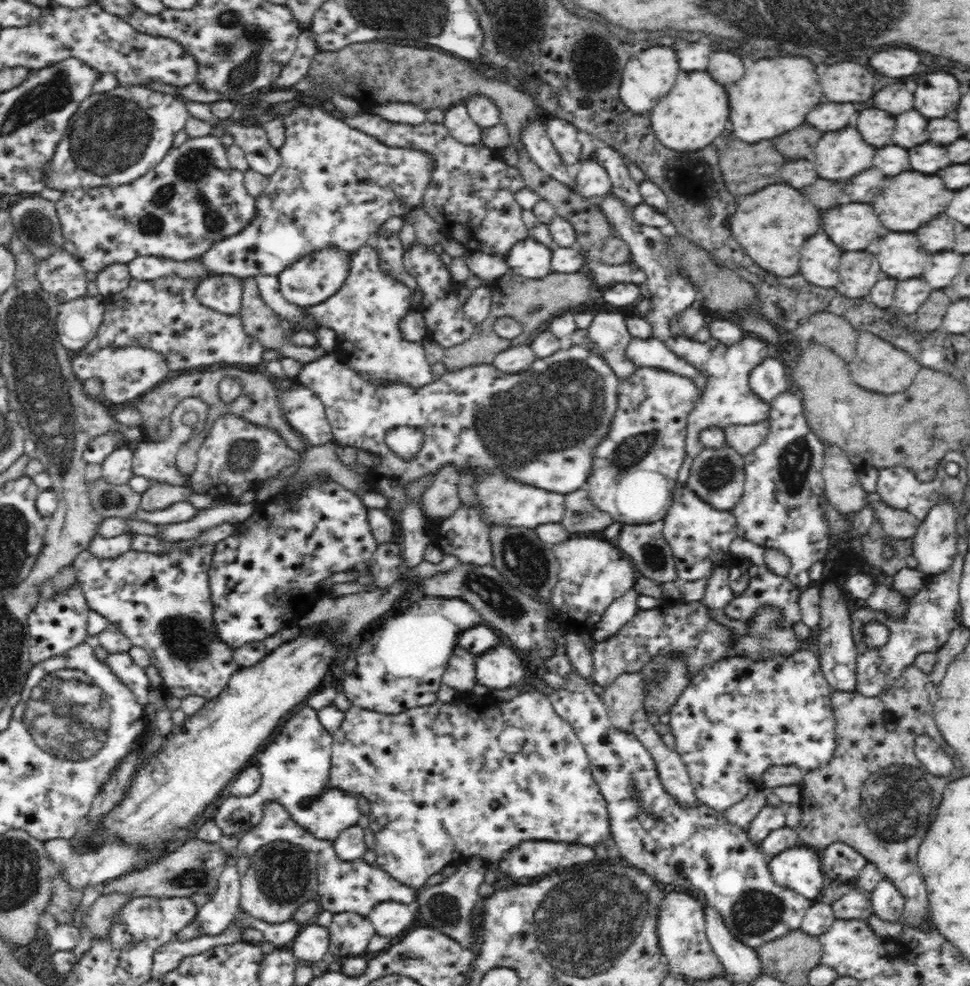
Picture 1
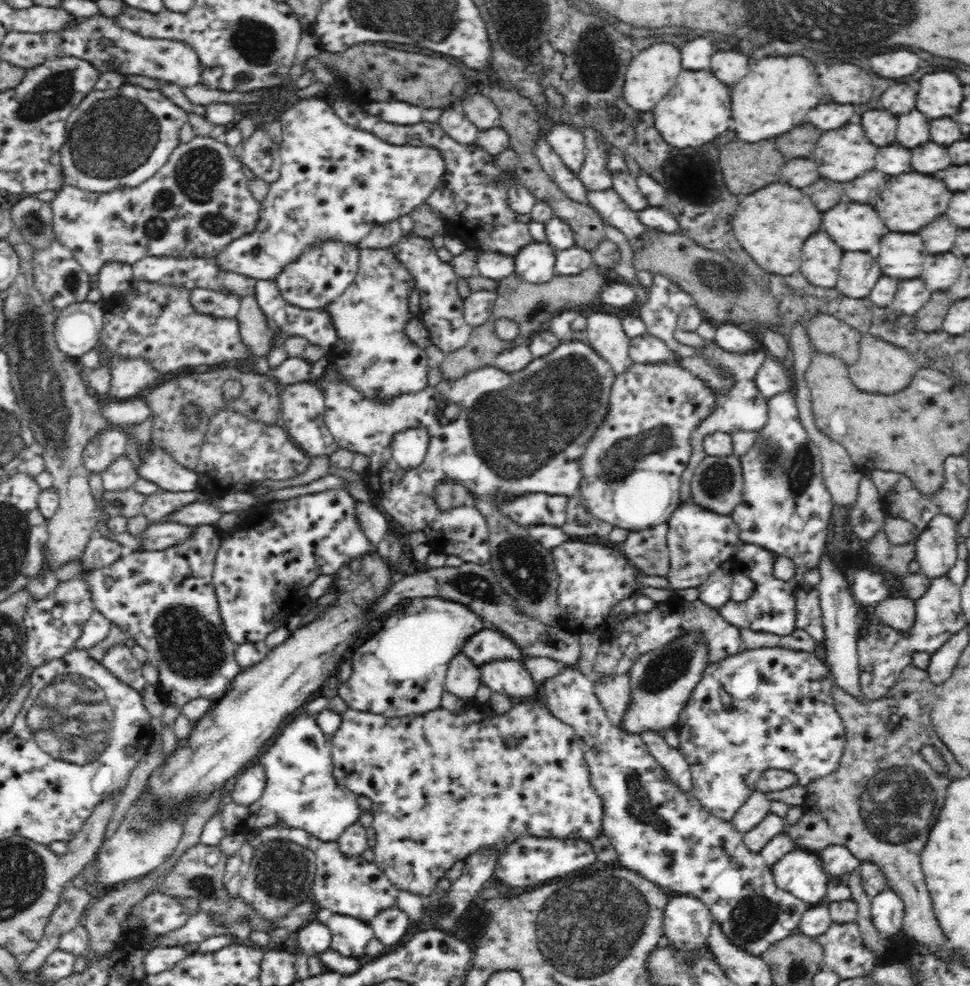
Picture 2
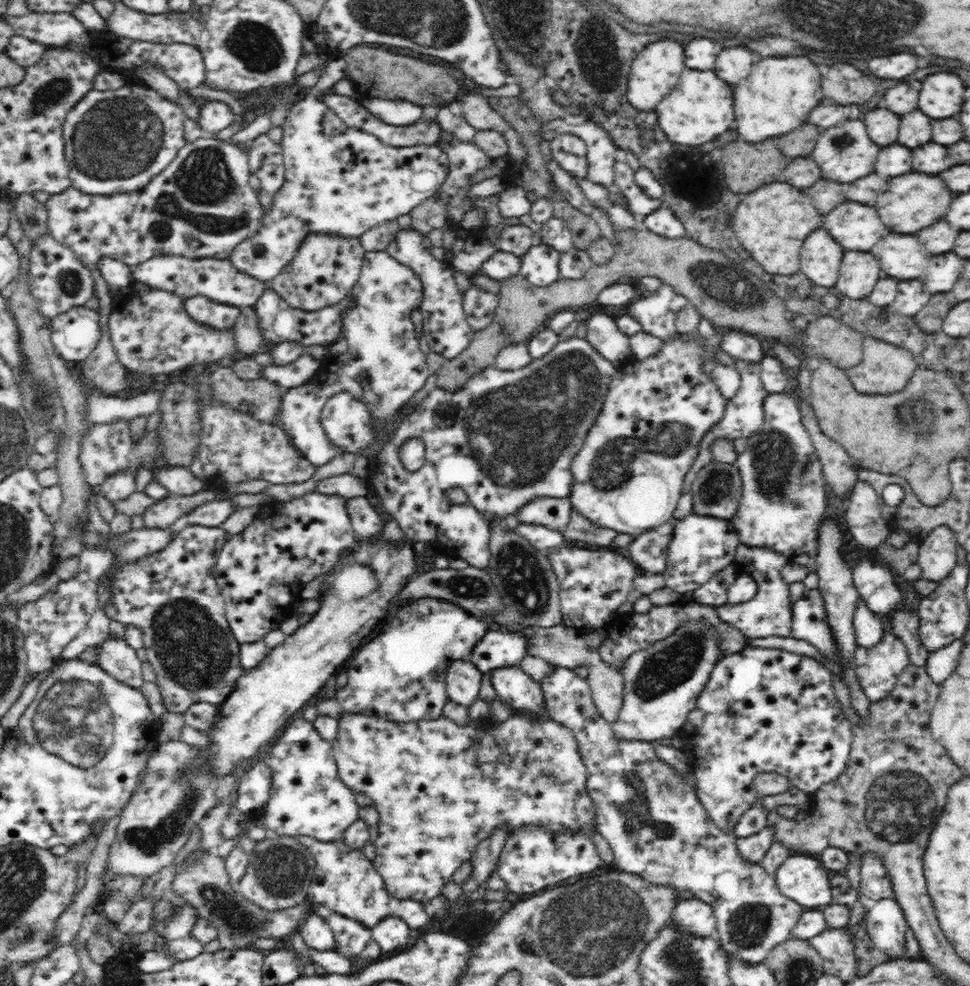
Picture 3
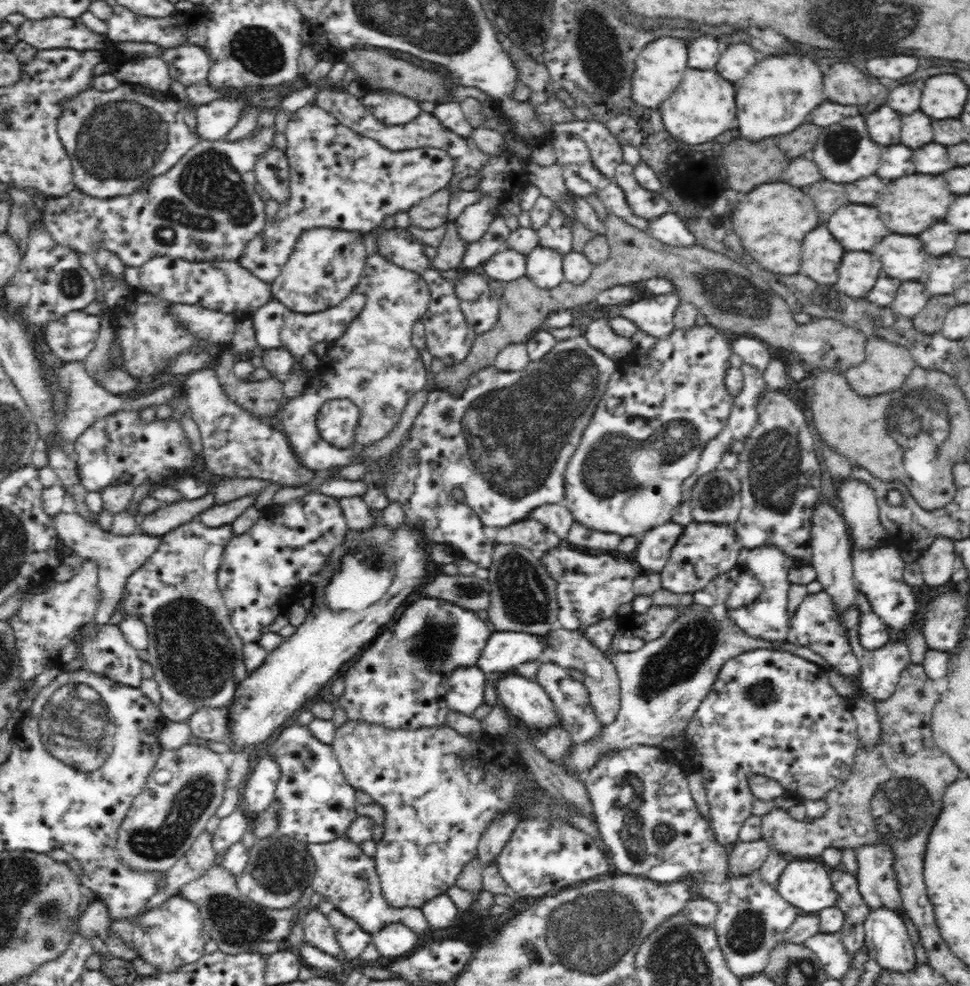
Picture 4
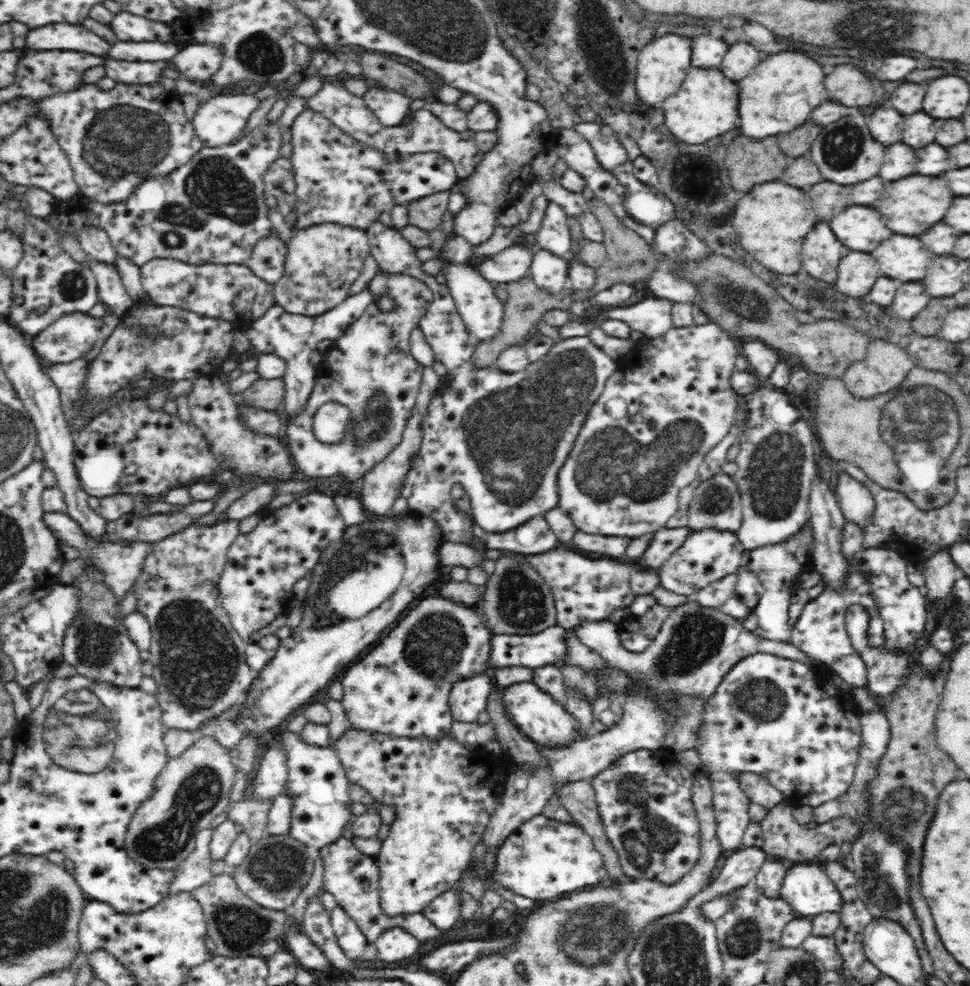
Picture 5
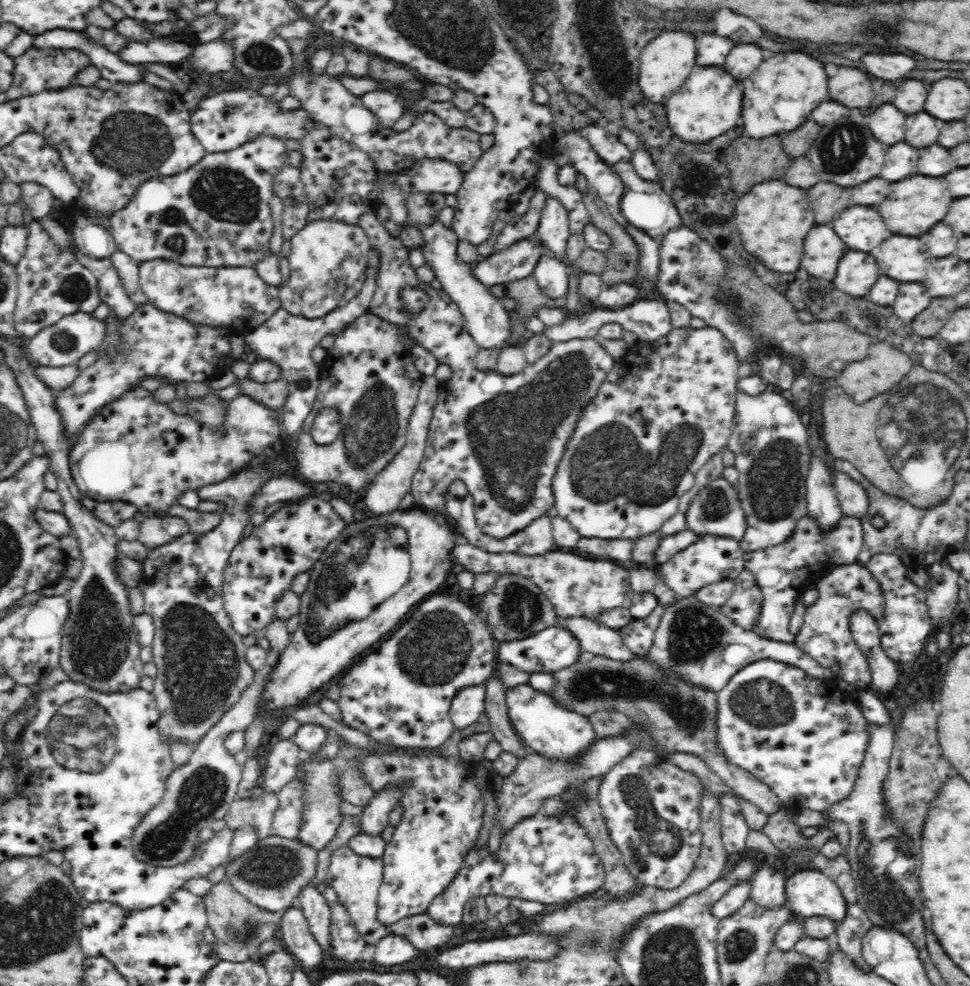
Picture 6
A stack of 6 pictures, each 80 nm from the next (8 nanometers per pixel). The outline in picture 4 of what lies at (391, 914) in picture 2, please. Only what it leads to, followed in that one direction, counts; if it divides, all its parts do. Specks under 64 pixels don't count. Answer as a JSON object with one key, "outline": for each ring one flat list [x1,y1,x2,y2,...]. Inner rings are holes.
{"outline":[[389,924,375,932,370,942,374,943,381,958,398,958,414,952,418,936,404,924]]}

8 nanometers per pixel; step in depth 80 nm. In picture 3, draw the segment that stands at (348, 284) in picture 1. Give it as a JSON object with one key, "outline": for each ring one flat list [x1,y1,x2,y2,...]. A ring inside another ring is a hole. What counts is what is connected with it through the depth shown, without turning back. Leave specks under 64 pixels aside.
{"outline":[[386,251,366,252,361,266,359,279,356,281,356,284,353,286,353,289,350,292,350,308,342,313,341,335,337,337,337,340,333,344,327,346,326,354,319,360,321,363,319,370,311,376,309,381,306,381,300,386,283,390,283,399,281,402,280,412,277,415,277,424,286,431,288,438,299,451,299,454,306,460,310,461,310,463,312,463,314,466,324,466,324,464,327,462,334,460,334,458,344,453,344,450,332,444,332,441,326,440,323,425,320,424,321,412,323,411,323,406,326,404,326,401,329,399,329,397,335,393,352,393,353,397,356,397,358,400,363,401,363,403,367,405,367,408,370,409,370,412,374,414,374,416,378,418,380,422,384,422,396,417,401,409,404,408,405,404,410,400,410,398,415,396,415,392,418,392,424,386,426,380,428,380,429,370,428,364,426,363,426,355,421,351,419,340,416,338,414,333,414,325,412,324,412,312,415,311,415,309,421,310,422,302,424,302,424,287,421,283,421,279,422,278,419,277,411,268,400,264,400,261,398,261,392,255,389,255]]}

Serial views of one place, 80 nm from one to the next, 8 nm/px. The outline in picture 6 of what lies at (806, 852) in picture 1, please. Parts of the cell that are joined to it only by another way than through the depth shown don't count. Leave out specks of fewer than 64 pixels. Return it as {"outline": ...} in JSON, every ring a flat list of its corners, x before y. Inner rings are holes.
{"outline":[[816,869,789,871,785,892,788,908,802,916,827,916,836,926,846,916,847,902,841,888]]}

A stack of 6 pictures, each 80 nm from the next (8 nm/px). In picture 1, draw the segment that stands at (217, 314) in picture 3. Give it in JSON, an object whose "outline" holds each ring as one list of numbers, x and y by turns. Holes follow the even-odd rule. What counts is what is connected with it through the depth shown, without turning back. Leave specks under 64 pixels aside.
{"outline":[[216,275,199,281,195,288,201,305,219,313,235,314,241,310,243,282,234,275]]}

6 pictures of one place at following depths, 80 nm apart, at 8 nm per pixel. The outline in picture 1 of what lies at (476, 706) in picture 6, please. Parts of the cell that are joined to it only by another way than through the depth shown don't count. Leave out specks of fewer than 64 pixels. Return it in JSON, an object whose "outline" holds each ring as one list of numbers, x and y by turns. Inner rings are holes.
{"outline":[[458,644,449,657,441,683,456,690,457,694,472,692,477,684,476,659,477,657]]}

